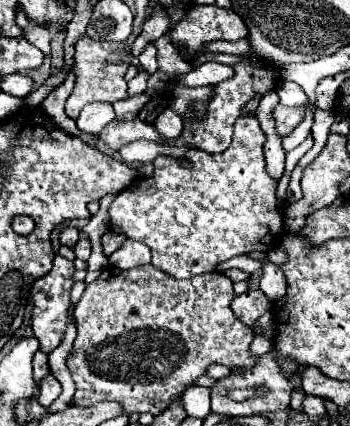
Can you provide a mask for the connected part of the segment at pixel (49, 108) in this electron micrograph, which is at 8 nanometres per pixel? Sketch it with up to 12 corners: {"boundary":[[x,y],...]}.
{"boundary":[[74,64],[66,80],[46,96],[42,110],[58,128],[96,146],[96,136],[78,130],[64,116],[64,102],[74,88]]}

